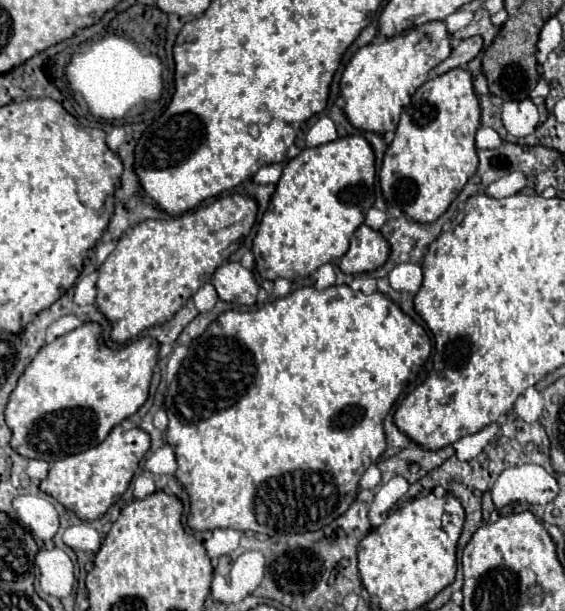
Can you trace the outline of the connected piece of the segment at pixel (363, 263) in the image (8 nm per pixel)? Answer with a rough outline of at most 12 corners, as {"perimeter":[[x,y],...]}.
{"perimeter":[[362,224],[342,256],[344,274],[384,266],[388,240]]}

